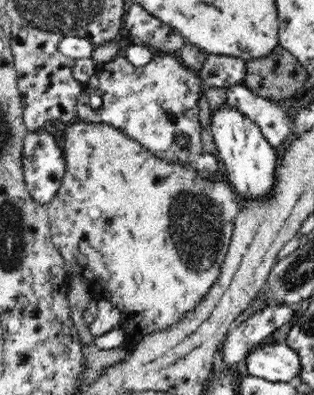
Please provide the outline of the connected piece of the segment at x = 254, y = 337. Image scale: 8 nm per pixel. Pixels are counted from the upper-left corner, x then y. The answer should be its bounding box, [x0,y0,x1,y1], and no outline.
[223,305,293,366]

